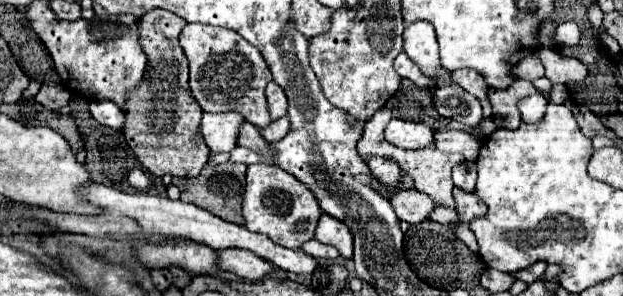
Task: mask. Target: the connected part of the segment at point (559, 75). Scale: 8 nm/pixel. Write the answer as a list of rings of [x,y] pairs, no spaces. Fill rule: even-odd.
[[[539,50],[539,56],[545,66],[545,76],[551,82],[561,82],[561,84],[579,82],[587,74],[585,66],[577,58],[565,58],[553,50]]]

